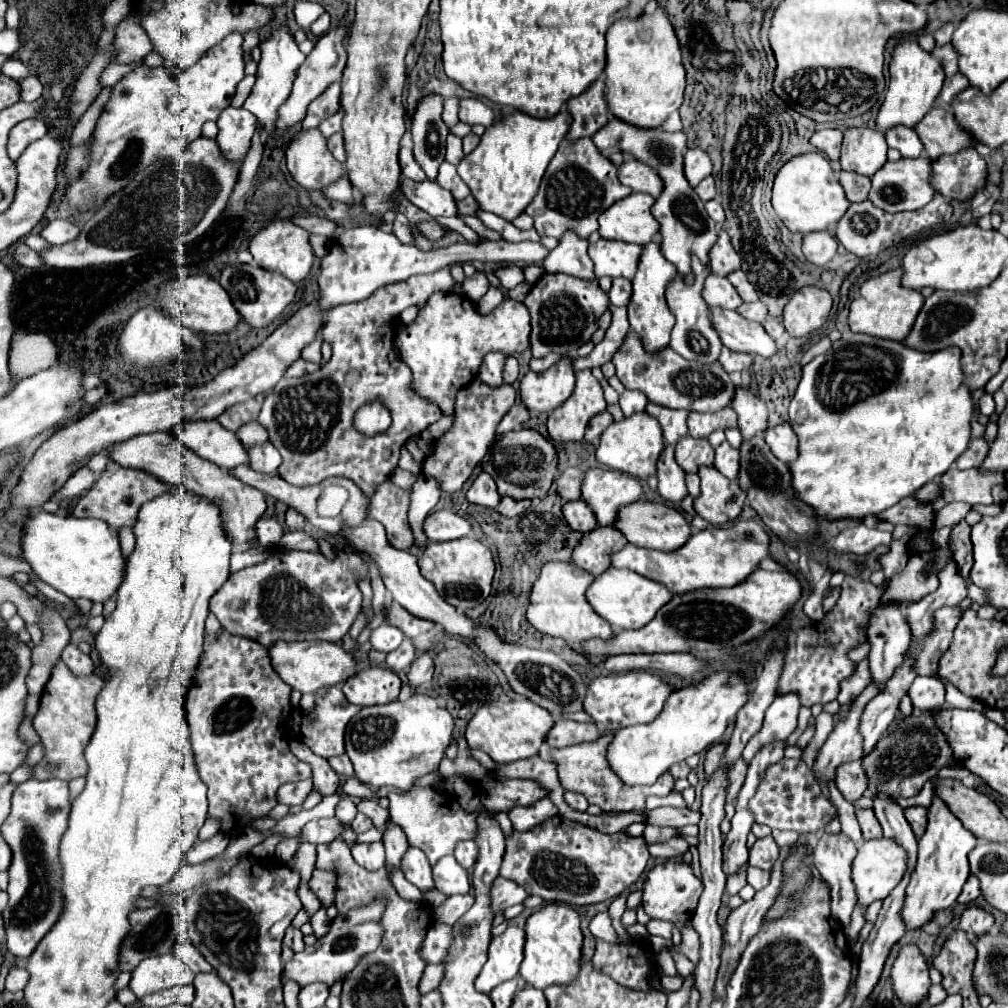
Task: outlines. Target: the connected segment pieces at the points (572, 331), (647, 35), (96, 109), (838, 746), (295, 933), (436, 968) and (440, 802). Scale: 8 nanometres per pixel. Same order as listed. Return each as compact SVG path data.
M548 274L532 286L524 304L532 316L532 356L542 358L550 352L576 352L582 344L586 344L598 328L598 318L610 302L608 294L600 288L598 280L582 280L566 274Z
M656 6L652 14L644 12L638 16L638 20L616 20L610 30L606 32L606 100L610 106L612 116L640 126L640 128L658 128L662 122L670 116L672 110L678 110L682 104L682 94L686 88L686 70L682 64L682 50L678 36L674 32L674 26L670 18L666 16L666 10L662 6Z
M106 87L100 92L100 96L94 100L94 104L88 108L86 114L80 116L72 136L70 136L70 146L78 146L78 144L84 144L92 138L92 132L94 132L94 126L96 126L96 120L98 120L98 114L102 112L104 104L106 104L106 98L110 98L112 94L112 87Z
M874 680L866 686L866 690L850 704L848 714L844 720L838 720L834 730L830 732L828 740L820 748L818 760L814 764L814 772L820 780L834 778L834 772L840 764L850 760L862 758L862 736L858 732L860 728L860 716L864 712L864 706L880 692L880 688L874 684Z
M290 926L288 930L286 930L286 936L284 936L284 944L286 946L290 946L290 948L304 948L304 934L300 932L300 928L294 928L294 926Z
M428 964L424 970L424 976L420 980L420 992L426 994L432 988L438 988L440 980L442 980L442 964Z
M414 788L406 794L392 792L388 800L390 800L388 808L390 808L392 820L398 826L402 826L402 830L406 832L408 844L420 848L430 860L430 864L436 864L442 856L452 854L456 848L456 842L476 836L476 816L466 814L456 800L444 798L434 788Z

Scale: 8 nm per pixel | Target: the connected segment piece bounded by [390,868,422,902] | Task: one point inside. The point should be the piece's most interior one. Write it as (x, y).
(405, 889)

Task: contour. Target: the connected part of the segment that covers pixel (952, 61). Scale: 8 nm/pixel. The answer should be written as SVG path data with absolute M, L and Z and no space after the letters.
M946 44L946 46L942 46L942 48L934 48L930 54L932 54L936 60L940 60L946 76L954 76L954 72L958 72L958 54L956 54L956 50L952 48L952 44Z

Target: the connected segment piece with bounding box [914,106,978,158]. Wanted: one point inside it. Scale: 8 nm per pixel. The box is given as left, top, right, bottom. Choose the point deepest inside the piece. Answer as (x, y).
(940, 133)

